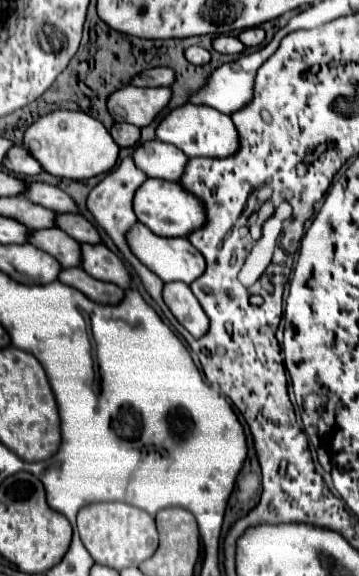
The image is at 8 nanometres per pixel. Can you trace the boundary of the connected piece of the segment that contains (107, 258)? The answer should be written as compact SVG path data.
M81 245L83 263L81 267L99 281L109 281L121 285L123 289L131 289L131 273L125 263L105 245Z

